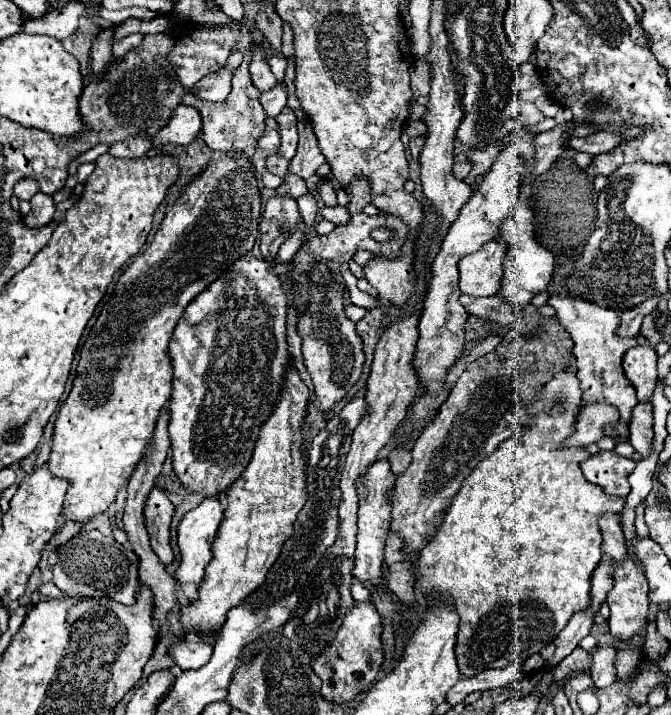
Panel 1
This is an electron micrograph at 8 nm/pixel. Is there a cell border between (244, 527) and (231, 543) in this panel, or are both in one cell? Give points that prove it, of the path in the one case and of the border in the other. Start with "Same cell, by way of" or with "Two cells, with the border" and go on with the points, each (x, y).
Same cell, by way of (241, 537)

